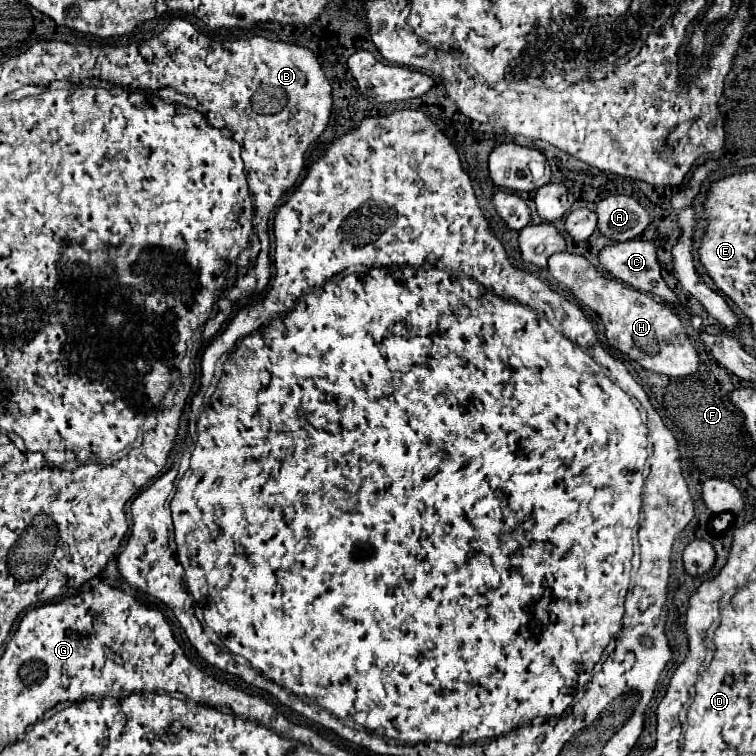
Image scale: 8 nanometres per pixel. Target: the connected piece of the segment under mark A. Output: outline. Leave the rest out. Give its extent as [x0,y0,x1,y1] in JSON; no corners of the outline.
[597,196,651,242]

